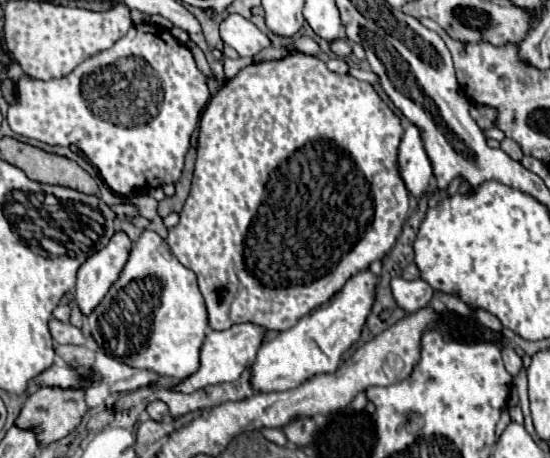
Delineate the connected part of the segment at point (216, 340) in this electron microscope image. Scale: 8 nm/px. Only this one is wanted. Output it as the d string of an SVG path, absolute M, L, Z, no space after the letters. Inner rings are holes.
M239 323L233 325L225 331L207 331L205 343L201 347L201 367L197 373L193 373L191 377L187 377L185 381L181 381L175 389L183 391L183 393L191 393L197 391L201 387L207 385L215 385L215 383L223 383L223 381L237 381L239 375L253 365L253 359L265 339L265 329L257 327L255 323Z

